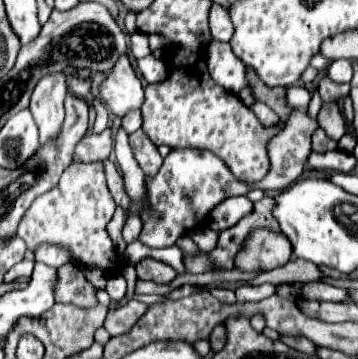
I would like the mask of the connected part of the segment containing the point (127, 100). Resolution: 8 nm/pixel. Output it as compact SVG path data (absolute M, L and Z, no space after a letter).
M119 55L115 67L101 81L97 99L119 117L123 117L129 109L141 107L141 103L143 103L141 81L135 75L127 55Z

